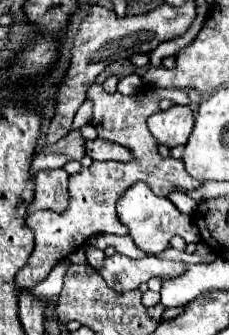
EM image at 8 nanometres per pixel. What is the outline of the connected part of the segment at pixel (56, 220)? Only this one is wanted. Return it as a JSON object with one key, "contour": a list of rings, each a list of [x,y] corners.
{"contour":[[[93,84],[89,86],[89,98],[93,100],[93,120],[91,124],[97,130],[98,138],[122,145],[129,149],[133,154],[133,160],[129,162],[93,162],[89,168],[83,168],[77,174],[69,176],[69,208],[63,214],[43,210],[43,212],[33,212],[27,216],[27,226],[35,232],[35,250],[29,256],[27,264],[23,270],[17,274],[17,286],[19,288],[33,288],[41,280],[47,278],[51,268],[61,262],[63,258],[69,256],[69,252],[75,252],[85,244],[85,240],[109,232],[109,234],[119,234],[125,236],[129,234],[127,226],[123,226],[117,218],[115,204],[123,196],[123,192],[133,186],[135,182],[145,182],[151,186],[153,194],[157,196],[167,196],[173,190],[195,190],[203,182],[197,182],[191,178],[183,166],[181,160],[175,158],[163,158],[157,150],[157,142],[147,130],[147,118],[155,112],[159,112],[159,100],[169,98],[175,104],[189,104],[189,96],[181,90],[167,90],[167,88],[151,88],[145,86],[139,94],[135,96],[123,96],[119,92],[107,94],[103,86]]]}

